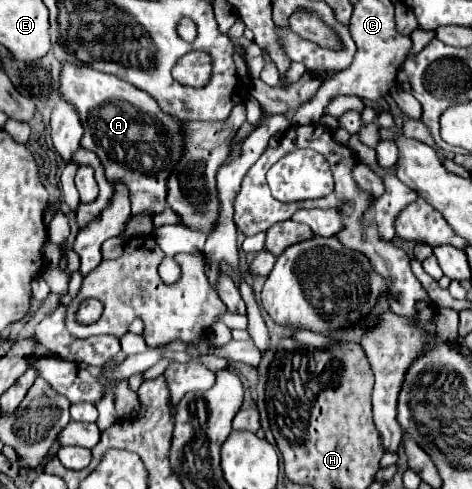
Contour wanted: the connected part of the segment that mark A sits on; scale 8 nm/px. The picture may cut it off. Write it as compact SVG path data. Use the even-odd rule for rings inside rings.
M64 64L60 84L62 84L60 96L64 96L66 100L72 100L76 104L76 110L80 112L80 120L84 126L82 146L96 152L96 156L100 158L100 162L104 166L104 174L112 186L118 182L128 188L130 202L132 202L132 214L162 212L166 208L168 178L184 154L182 122L178 118L162 112L158 102L152 96L148 96L148 92L144 92L124 80L118 80L116 76L108 76L108 74L96 72L92 68Z

